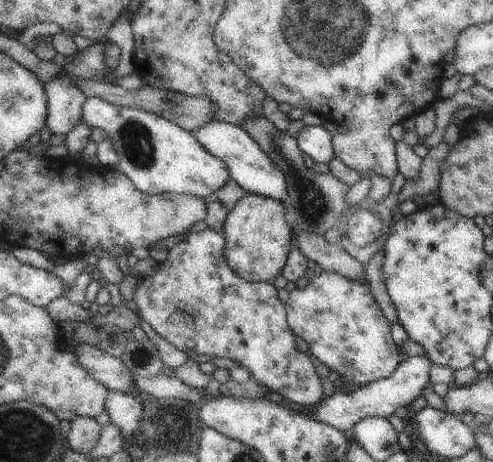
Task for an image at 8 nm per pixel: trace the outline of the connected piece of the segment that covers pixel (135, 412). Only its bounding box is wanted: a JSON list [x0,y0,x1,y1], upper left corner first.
[104,390,143,438]

